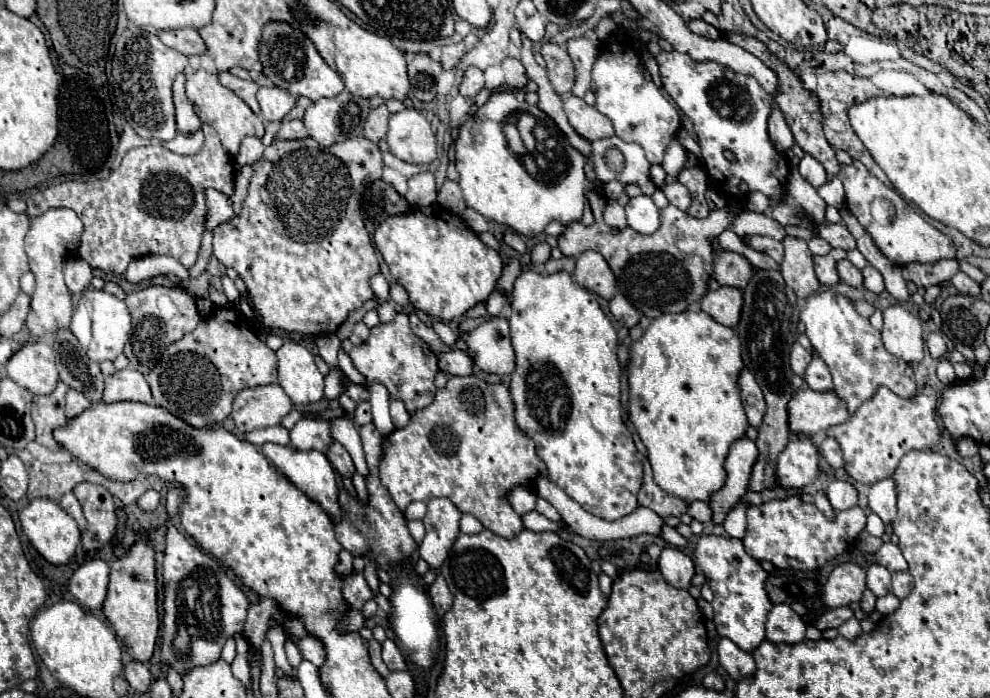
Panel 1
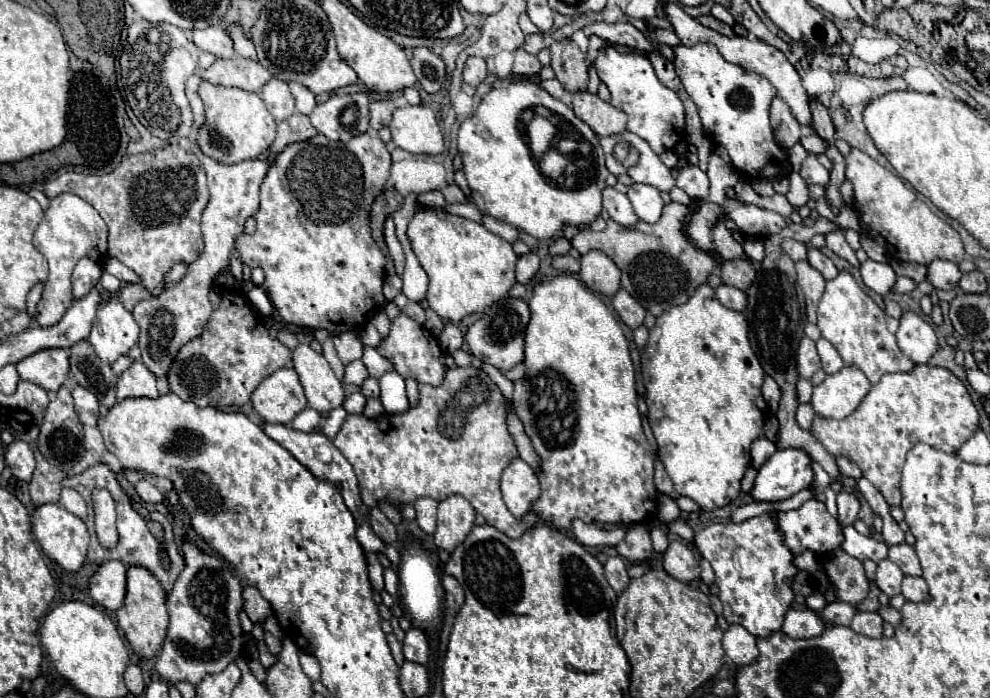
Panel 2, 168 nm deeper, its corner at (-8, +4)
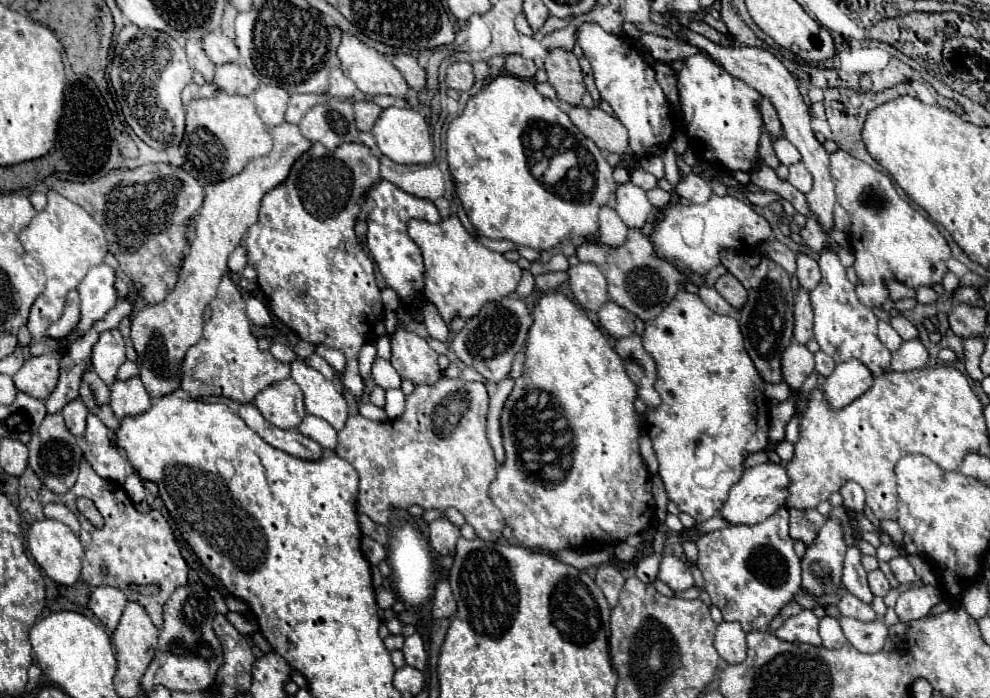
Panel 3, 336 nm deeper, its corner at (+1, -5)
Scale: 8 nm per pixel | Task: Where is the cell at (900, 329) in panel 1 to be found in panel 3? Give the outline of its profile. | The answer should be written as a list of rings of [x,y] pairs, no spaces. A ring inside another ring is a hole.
[[[909,340],[903,342],[897,352],[893,352],[891,360],[891,370],[895,372],[911,372],[911,370],[921,370],[929,362],[929,354],[925,346],[919,340]]]

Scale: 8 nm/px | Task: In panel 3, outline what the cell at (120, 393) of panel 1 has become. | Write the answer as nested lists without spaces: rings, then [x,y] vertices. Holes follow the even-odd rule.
[[[137,376],[125,382],[117,380],[111,386],[111,408],[119,420],[147,412],[151,408],[151,400],[143,382]]]

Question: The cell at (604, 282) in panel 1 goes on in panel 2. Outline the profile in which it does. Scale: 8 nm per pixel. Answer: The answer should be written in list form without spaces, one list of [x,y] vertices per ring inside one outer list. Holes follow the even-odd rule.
[[[588,251],[580,259],[580,279],[590,287],[592,291],[614,295],[620,287],[620,271],[616,263],[602,251]]]

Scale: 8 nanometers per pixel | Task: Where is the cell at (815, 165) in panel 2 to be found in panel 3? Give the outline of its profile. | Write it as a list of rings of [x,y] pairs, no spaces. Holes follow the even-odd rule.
[[[803,162],[791,164],[789,166],[789,178],[787,178],[797,190],[801,190],[803,194],[807,194],[813,188],[813,178],[809,176],[809,170],[805,168]]]

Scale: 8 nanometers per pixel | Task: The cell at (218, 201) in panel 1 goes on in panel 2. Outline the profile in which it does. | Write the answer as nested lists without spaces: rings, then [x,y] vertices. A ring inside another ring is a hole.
[[[290,115],[288,119],[278,123],[278,133],[272,143],[272,153],[266,163],[262,161],[240,161],[234,165],[224,165],[208,155],[204,155],[195,140],[192,141],[191,150],[200,159],[206,175],[208,175],[208,187],[210,187],[210,201],[202,213],[202,235],[204,235],[204,245],[206,253],[202,253],[192,265],[190,271],[182,277],[182,281],[172,287],[162,291],[160,295],[148,297],[140,303],[136,303],[132,315],[140,327],[140,341],[138,347],[142,351],[142,361],[144,365],[156,375],[156,377],[166,377],[166,371],[176,355],[176,351],[198,337],[212,313],[212,305],[208,299],[208,291],[212,285],[212,279],[228,267],[232,249],[234,249],[234,237],[242,233],[244,221],[252,217],[258,211],[258,187],[266,175],[266,167],[270,165],[272,157],[278,155],[286,145],[296,143],[296,141],[306,141],[314,137],[318,131],[314,131],[308,115]]]

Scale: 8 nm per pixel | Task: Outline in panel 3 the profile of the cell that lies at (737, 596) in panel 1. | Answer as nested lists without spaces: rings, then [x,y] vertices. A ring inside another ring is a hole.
[[[785,506],[755,526],[727,526],[703,534],[697,540],[697,548],[697,566],[703,572],[711,602],[723,612],[725,620],[741,622],[745,632],[765,630],[779,610],[801,590],[799,556],[789,536],[789,512]]]

